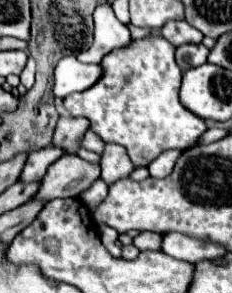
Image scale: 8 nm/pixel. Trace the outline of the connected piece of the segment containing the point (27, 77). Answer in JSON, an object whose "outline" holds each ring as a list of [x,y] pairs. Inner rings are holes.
{"outline":[[[30,57],[30,59],[28,59],[28,65],[26,65],[24,71],[20,73],[20,81],[22,81],[22,85],[24,85],[26,89],[30,89],[30,87],[34,85],[34,69],[36,69],[36,65],[34,65],[34,59]]]}

